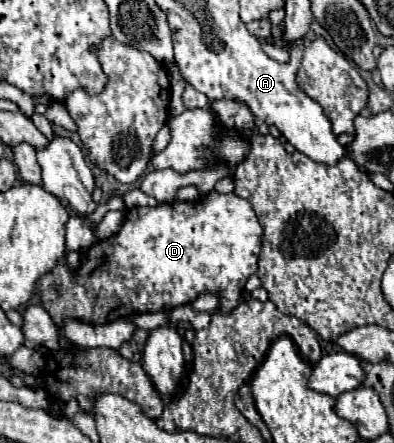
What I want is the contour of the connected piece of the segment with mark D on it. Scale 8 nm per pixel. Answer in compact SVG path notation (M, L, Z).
M210 191L196 201L172 201L156 207L136 207L124 217L122 229L96 245L92 245L76 273L68 271L66 261L60 261L54 271L38 281L42 307L52 315L54 323L62 327L66 317L80 319L84 323L104 323L114 317L126 317L136 313L156 313L178 305L188 305L202 293L214 293L218 297L218 309L214 313L230 313L238 305L244 283L258 271L258 257L262 251L262 227L250 205L250 201L236 193Z

